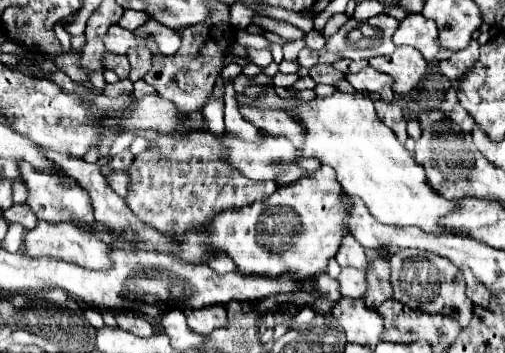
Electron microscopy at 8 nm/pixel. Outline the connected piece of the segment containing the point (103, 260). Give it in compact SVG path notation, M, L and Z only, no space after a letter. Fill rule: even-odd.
M40 221L36 225L36 229L26 231L24 251L32 257L40 257L40 255L58 257L62 261L70 261L70 263L76 263L76 265L86 267L86 269L98 269L100 271L100 269L110 269L112 267L112 259L110 259L112 247L106 245L104 241L100 241L98 235L92 233L90 229L78 227L74 223L46 223L46 221Z

